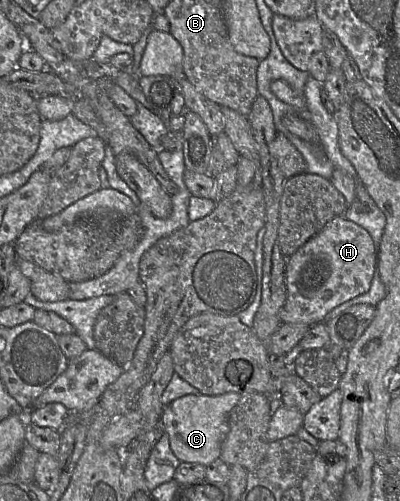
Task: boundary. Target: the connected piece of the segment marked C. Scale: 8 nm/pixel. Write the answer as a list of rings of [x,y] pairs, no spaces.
[[[229,392],[222,395],[186,395],[173,400],[165,406],[161,417],[164,433],[169,438],[171,450],[181,462],[199,463],[209,466],[220,459],[222,444],[229,430],[229,418],[233,408],[237,405],[242,395]]]

